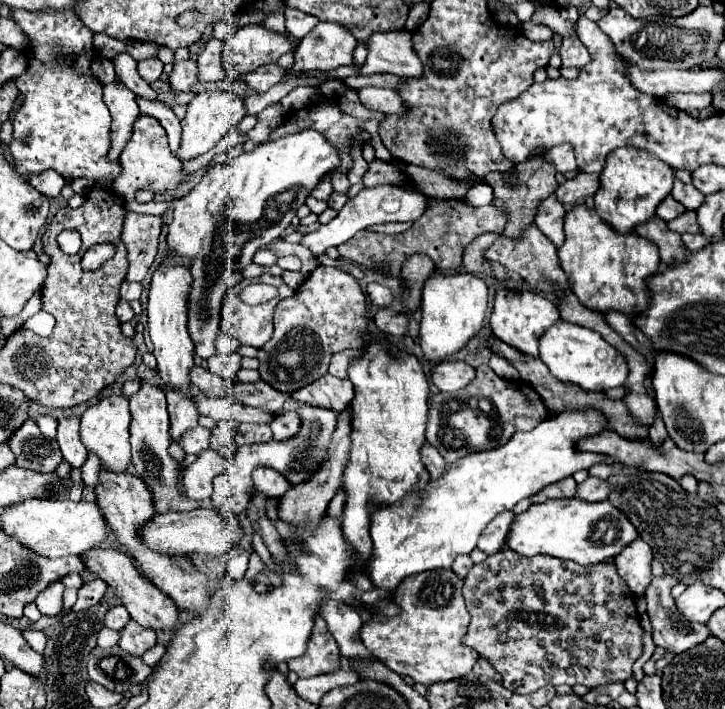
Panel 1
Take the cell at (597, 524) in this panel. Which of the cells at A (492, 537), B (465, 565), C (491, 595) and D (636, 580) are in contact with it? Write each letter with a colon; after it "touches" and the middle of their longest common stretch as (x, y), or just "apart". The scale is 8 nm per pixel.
A: touches (511, 531)
B: apart
C: touches (558, 558)
D: touches (625, 546)

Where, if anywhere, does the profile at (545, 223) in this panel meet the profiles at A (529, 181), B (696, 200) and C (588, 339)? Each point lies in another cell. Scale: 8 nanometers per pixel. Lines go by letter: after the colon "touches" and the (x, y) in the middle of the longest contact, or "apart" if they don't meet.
A: touches (539, 205)
B: apart
C: apart

